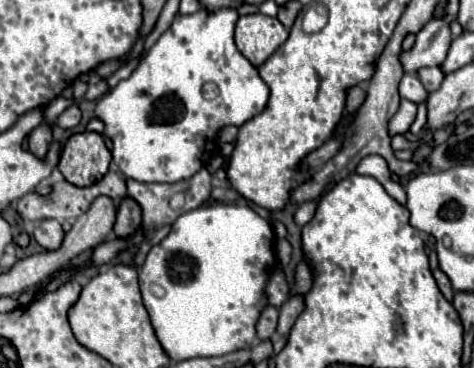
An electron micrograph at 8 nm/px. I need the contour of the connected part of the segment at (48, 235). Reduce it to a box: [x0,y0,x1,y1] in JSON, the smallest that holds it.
[34,219,64,251]

